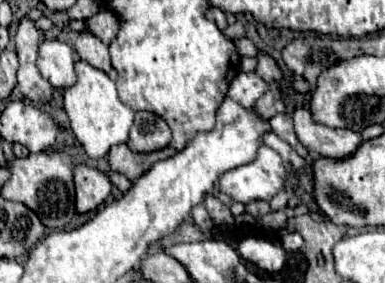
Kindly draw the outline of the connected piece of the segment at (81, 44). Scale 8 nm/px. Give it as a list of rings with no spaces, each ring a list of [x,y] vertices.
[[[80,32],[74,48],[76,48],[80,60],[88,62],[90,66],[94,66],[94,68],[98,68],[98,70],[102,70],[102,72],[110,72],[110,70],[112,70],[108,46],[102,44],[96,36]]]

